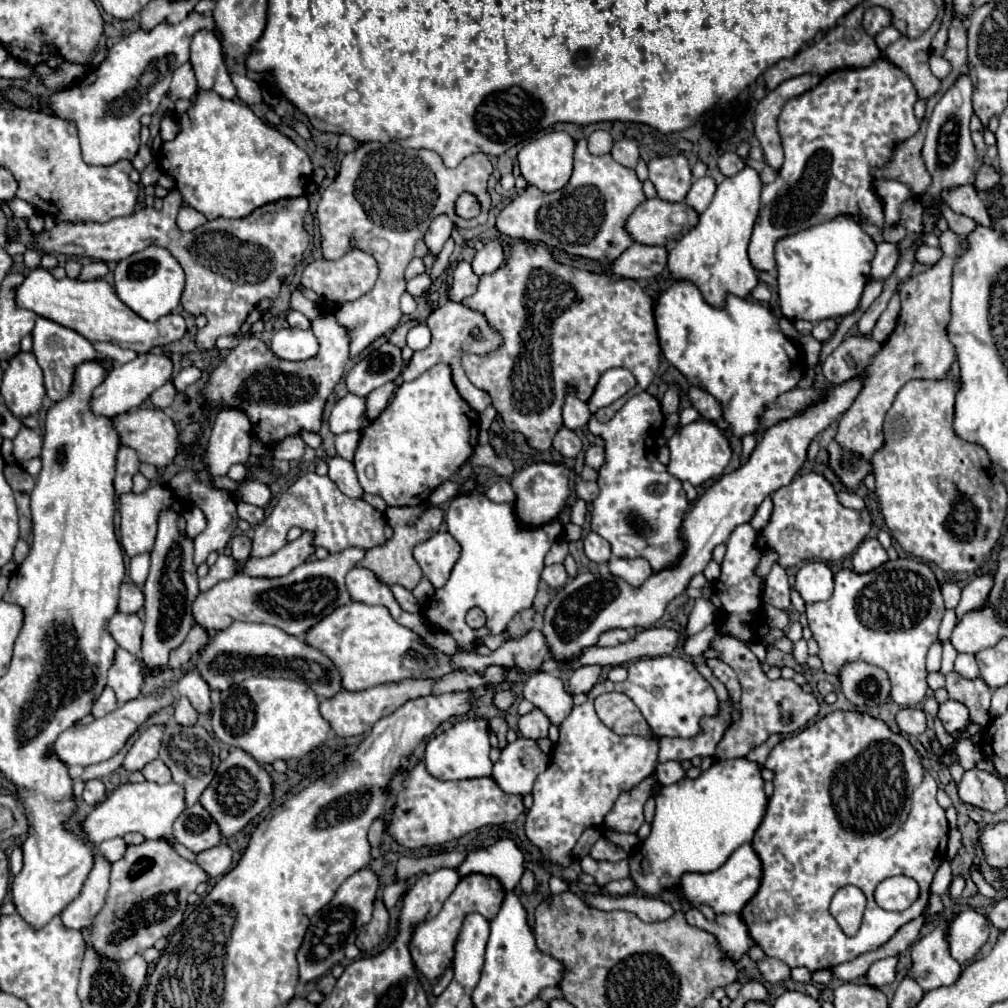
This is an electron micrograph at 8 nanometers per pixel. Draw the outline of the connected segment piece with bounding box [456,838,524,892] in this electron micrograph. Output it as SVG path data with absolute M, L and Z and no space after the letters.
M498 838L490 846L466 852L464 862L456 868L460 876L488 874L500 880L506 892L516 890L524 872L524 852L512 838Z

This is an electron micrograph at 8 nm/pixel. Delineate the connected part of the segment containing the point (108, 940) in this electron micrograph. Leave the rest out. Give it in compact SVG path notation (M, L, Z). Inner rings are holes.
M144 840L138 846L128 846L126 854L112 864L110 890L100 914L96 914L92 926L82 930L86 946L94 948L102 958L116 958L116 962L142 954L156 940L176 930L184 918L188 894L200 882L206 882L206 878L206 872L198 864L178 856L166 840ZM148 904L154 906L152 918L144 914Z

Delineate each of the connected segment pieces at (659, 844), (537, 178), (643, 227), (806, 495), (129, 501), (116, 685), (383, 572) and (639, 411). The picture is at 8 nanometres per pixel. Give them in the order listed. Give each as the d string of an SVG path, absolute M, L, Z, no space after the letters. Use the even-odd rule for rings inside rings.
M716 758L714 764L708 770L704 770L698 778L682 778L672 786L662 786L662 790L656 794L656 816L652 822L652 832L636 850L636 854L632 854L630 878L644 894L654 896L662 890L676 888L684 872L712 872L720 868L740 844L752 840L756 828L764 818L766 804L768 798L764 794L762 770L756 762L748 758Z
M546 132L518 152L518 166L528 184L554 192L572 176L574 140L568 132Z
M662 198L640 204L626 222L626 230L640 244L664 244L680 240L698 224L700 214L684 202L666 202Z
M802 474L794 478L788 486L776 490L772 494L774 512L768 526L758 534L758 546L762 550L774 548L780 556L778 564L784 568L796 566L802 560L840 560L852 554L858 544L870 532L870 516L868 512L856 512L844 508L830 482L826 482L820 474Z
M152 484L144 494L120 496L120 544L130 558L152 550L158 514L170 504L172 492L162 484Z
M118 650L116 660L108 670L108 686L114 690L118 704L138 698L142 680L144 680L144 672L140 660L126 650Z
M404 506L404 508L386 508L386 518L390 528L394 530L392 540L388 540L384 546L376 546L370 548L364 556L364 560L358 562L358 566L364 566L368 570L372 570L376 574L376 578L380 578L380 582L384 584L402 584L408 590L414 590L416 584L422 578L422 570L418 566L418 562L412 556L412 550L416 544L428 540L430 536L434 536L440 530L440 524L444 522L444 510L438 506Z
M648 392L632 396L608 422L590 420L588 430L604 440L606 462L600 468L600 496L592 502L592 532L606 538L618 558L646 558L654 570L674 566L684 552L678 538L688 498L682 482L656 460L656 438L662 432L660 402Z

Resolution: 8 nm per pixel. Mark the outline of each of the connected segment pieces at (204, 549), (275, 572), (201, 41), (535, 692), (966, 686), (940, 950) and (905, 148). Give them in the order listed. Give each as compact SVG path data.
M188 470L188 472L180 472L176 474L176 490L174 490L174 496L182 502L182 504L196 504L198 508L202 508L202 512L206 514L206 530L202 534L198 534L194 538L194 562L196 564L202 564L206 562L208 554L210 552L222 552L228 544L228 540L232 538L232 532L238 528L238 514L236 514L236 500L232 498L230 492L226 490L216 490L216 488L208 488L204 486L202 482L196 480L194 472Z
M306 532L296 540L288 542L284 548L280 548L276 554L268 558L248 558L244 564L244 574L248 576L266 576L266 578L278 578L294 570L296 566L304 564L316 550L312 542L314 534Z
M198 30L192 36L190 62L198 78L198 92L214 90L222 98L228 100L236 98L238 92L226 72L226 64L222 60L222 46L214 32Z
M538 672L538 674L532 674L526 682L524 682L524 698L530 700L536 708L540 708L552 724L560 724L570 712L572 712L572 696L564 690L564 684L560 682L560 678L556 674L550 674L550 672Z
M948 672L946 674L946 690L952 700L962 702L970 710L972 724L978 724L982 728L988 726L992 688L982 678L968 680L968 678L962 678L958 672Z
M944 922L924 938L920 938L912 948L910 974L924 990L950 986L958 980L962 972L962 966L948 952L944 936L946 926L948 922Z
M932 96L928 100L926 116L922 120L922 126L920 126L918 136L902 142L894 150L892 162L888 162L886 168L876 170L874 172L874 178L894 178L894 180L900 180L900 182L904 182L912 190L914 196L920 196L926 190L926 186L930 184L930 174L926 172L926 166L924 166L924 162L920 158L920 148L922 148L922 142L924 142L924 132L926 132L928 118L930 118L932 108L934 108L936 102L938 102L936 96Z

